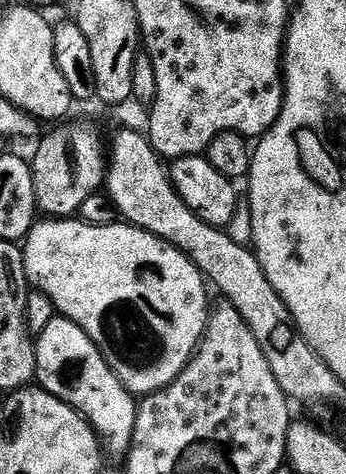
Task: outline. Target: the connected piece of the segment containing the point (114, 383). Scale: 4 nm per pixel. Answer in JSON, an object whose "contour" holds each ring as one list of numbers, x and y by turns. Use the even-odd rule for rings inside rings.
{"contour":[[56,315,49,327,38,333,35,341,35,375,42,388,87,418,100,438,105,439,108,450,130,449,137,423,136,398,119,382,93,339,89,339,81,327]]}

